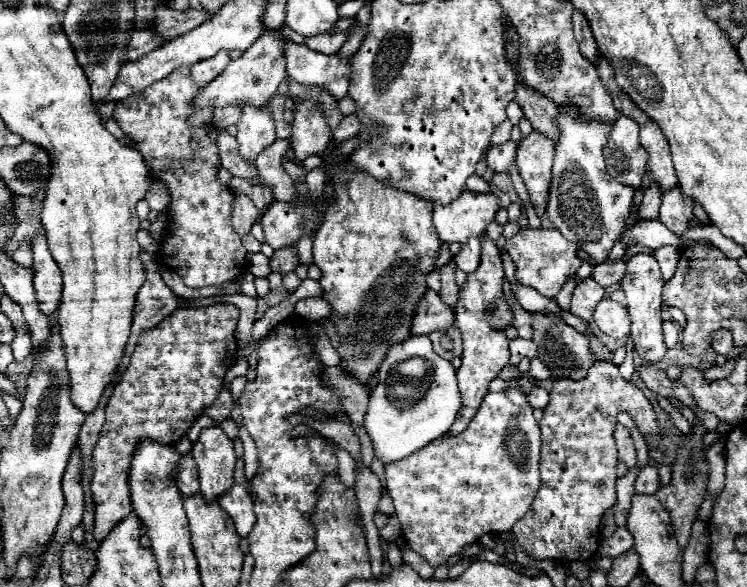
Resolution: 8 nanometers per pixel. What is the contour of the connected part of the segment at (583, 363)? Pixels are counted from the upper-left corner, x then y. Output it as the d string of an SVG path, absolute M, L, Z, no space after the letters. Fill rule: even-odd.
M538 312L531 315L534 336L532 340L516 338L509 341L509 364L516 367L524 357L533 359L538 356L556 378L584 378L588 366L592 364L592 360L596 360L588 352L588 340L580 332L576 332L572 326L568 326L558 314Z

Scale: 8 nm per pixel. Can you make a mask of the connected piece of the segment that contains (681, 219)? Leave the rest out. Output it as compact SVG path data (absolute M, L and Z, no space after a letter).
M680 186L670 188L668 192L664 192L662 198L662 206L660 206L660 214L658 220L672 232L682 234L688 228L688 222L692 220L694 212L692 212L694 204L690 202L690 198L682 196Z

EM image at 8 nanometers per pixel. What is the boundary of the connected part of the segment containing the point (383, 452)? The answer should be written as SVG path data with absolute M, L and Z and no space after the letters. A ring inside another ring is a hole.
M410 336L404 344L396 344L388 350L378 374L378 384L370 390L370 404L364 418L364 428L372 440L374 456L380 458L384 464L390 464L418 452L428 442L450 430L458 410L460 410L460 392L458 392L456 368L452 366L452 362L440 358L434 352L432 340L428 336ZM414 356L426 360L432 366L428 382L422 388L408 388L408 384L390 384L388 378L392 376L396 366Z

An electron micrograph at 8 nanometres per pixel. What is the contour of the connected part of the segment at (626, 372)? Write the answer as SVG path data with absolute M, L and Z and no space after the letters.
M628 340L628 342L626 342L626 358L622 365L619 367L621 376L623 378L626 378L626 380L630 380L632 378L633 373L635 372L633 354L634 346L632 340Z

